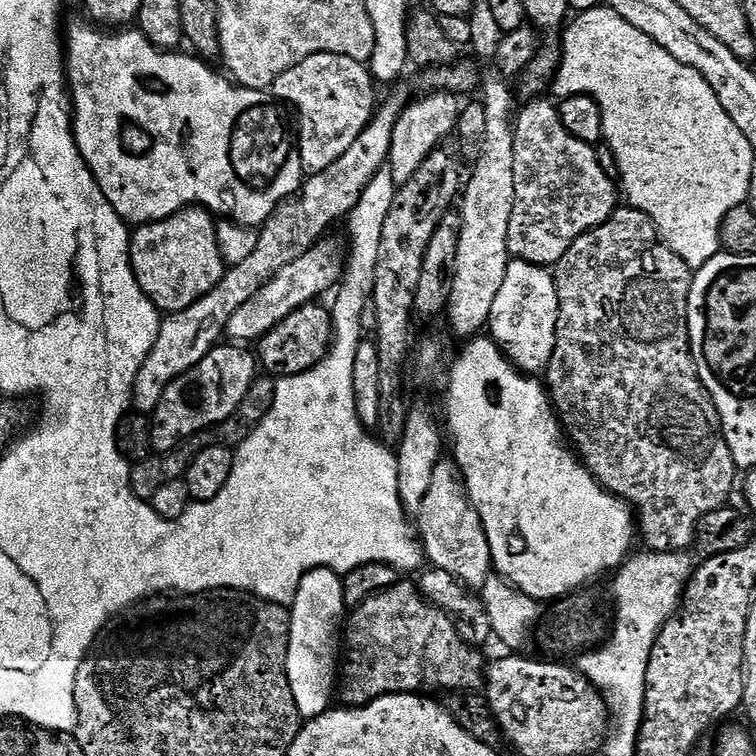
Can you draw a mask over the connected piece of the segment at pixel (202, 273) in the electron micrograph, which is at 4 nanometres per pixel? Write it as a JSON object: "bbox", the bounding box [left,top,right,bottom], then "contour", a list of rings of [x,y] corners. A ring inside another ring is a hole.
{"bbox":[131,206,226,313],"contour":[[[193,206],[175,212],[165,220],[139,225],[131,233],[132,272],[136,276],[138,286],[151,298],[161,313],[181,312],[194,306],[200,298],[210,294],[210,290],[214,290],[218,282],[222,282],[226,265],[218,250],[217,221],[212,220],[212,216],[213,213],[209,209]],[[152,248],[156,248],[156,256],[158,248],[162,250],[160,260],[156,258],[156,266],[154,258],[148,258],[152,254]]]}

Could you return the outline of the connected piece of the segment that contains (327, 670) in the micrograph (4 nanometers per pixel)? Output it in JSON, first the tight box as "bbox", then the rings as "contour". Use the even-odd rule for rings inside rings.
{"bbox":[288,568,346,721],"contour":[[[315,568],[302,578],[296,597],[290,605],[292,625],[290,626],[290,646],[288,660],[288,684],[294,694],[301,717],[305,721],[315,720],[329,711],[328,704],[334,700],[338,688],[338,669],[342,663],[342,625],[346,620],[344,606],[344,582],[331,568]]]}

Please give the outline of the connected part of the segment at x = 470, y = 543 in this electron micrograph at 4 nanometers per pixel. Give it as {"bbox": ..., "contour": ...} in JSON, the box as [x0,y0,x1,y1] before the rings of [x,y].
{"bbox":[418,459,494,590],"contour":[[[441,459],[440,463],[434,466],[430,490],[426,490],[426,498],[422,500],[418,519],[418,538],[427,563],[438,570],[446,570],[446,574],[454,574],[454,578],[458,578],[473,590],[482,589],[494,568],[490,542],[486,538],[486,530],[482,526],[478,510],[468,497],[464,477],[451,459]]]}

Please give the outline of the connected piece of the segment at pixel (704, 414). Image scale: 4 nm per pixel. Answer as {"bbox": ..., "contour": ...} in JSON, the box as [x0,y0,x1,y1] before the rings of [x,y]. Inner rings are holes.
{"bbox":[546,206,738,552],"contour":[[[631,206],[617,207],[614,215],[605,224],[578,237],[570,246],[570,250],[566,250],[566,254],[554,266],[560,309],[556,327],[556,349],[546,369],[546,377],[548,376],[546,384],[550,389],[550,399],[554,408],[564,408],[564,413],[558,419],[566,429],[567,439],[574,445],[584,467],[591,472],[596,483],[605,492],[611,492],[617,500],[623,500],[632,509],[638,521],[639,535],[640,532],[644,535],[643,547],[653,552],[679,552],[691,549],[699,520],[705,518],[706,514],[710,514],[711,511],[725,507],[731,501],[728,499],[732,496],[732,487],[735,486],[736,475],[738,475],[736,463],[730,454],[730,446],[724,437],[720,415],[714,406],[712,395],[700,381],[700,375],[692,357],[688,310],[676,310],[676,304],[682,304],[678,300],[690,298],[693,275],[694,272],[688,268],[686,262],[682,262],[680,255],[670,245],[664,243],[660,231],[656,229],[656,223],[644,212],[639,212]],[[658,278],[664,278],[670,282],[672,286],[670,290],[674,290],[674,296],[666,298],[666,294],[662,292],[664,288],[660,288]]]}

